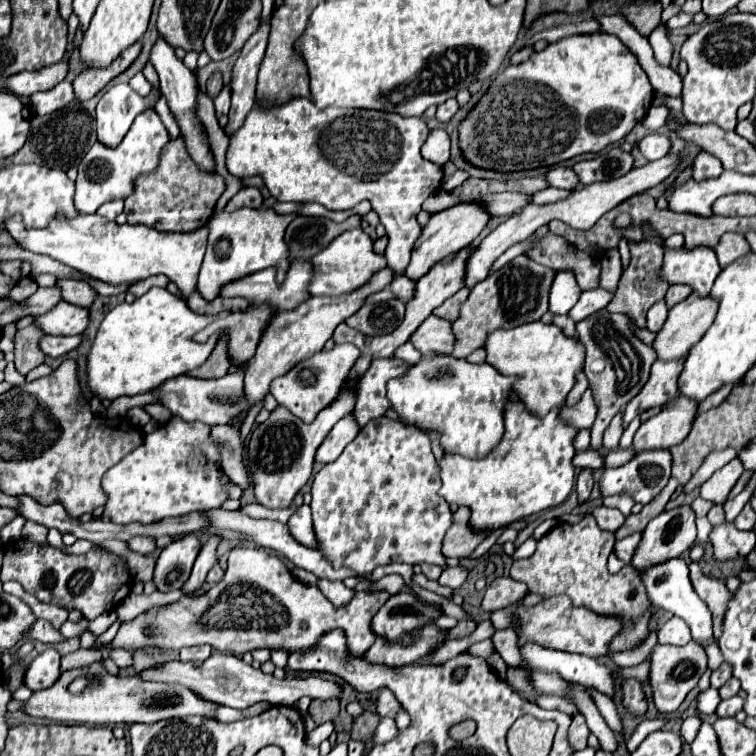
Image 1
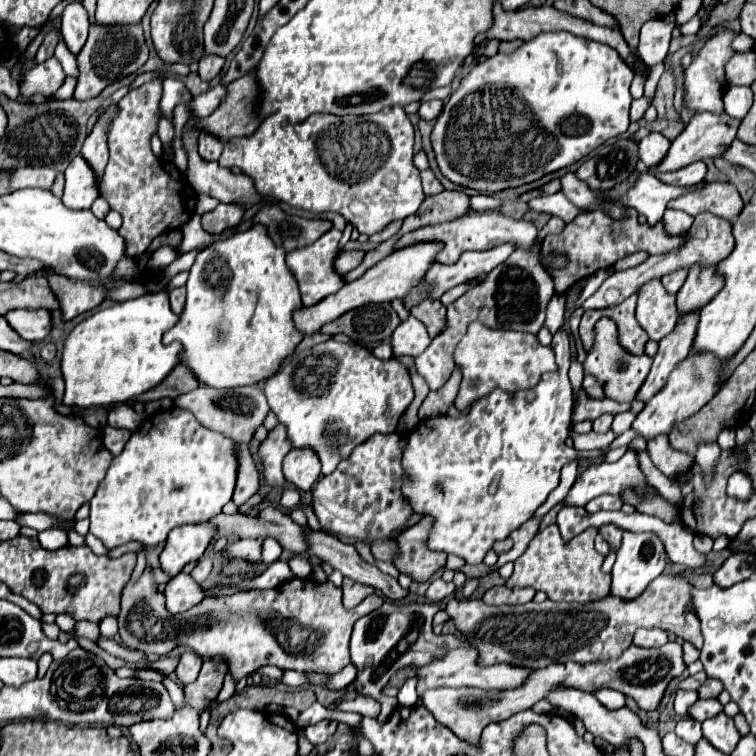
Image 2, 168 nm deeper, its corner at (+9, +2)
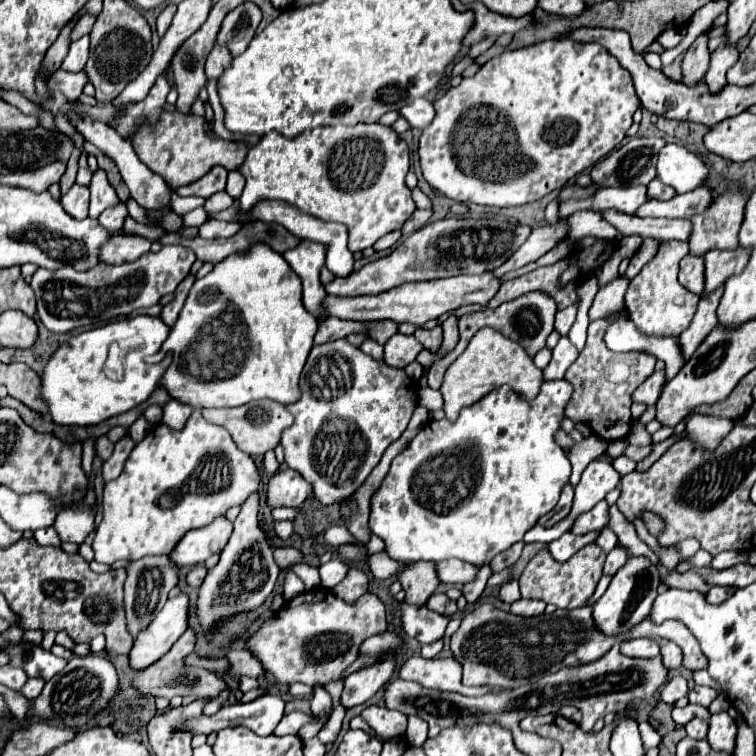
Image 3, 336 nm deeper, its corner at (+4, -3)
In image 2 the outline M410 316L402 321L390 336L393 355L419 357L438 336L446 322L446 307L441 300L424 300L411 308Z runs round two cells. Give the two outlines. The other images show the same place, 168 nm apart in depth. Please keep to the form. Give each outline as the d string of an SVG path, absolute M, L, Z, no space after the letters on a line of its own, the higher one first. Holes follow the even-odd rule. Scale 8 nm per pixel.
M424 300L422 304L411 308L410 314L415 315L419 321L423 321L432 339L438 336L445 326L446 307L441 300Z
M410 315L404 322L402 321L389 339L396 358L419 357L431 345L431 342L432 338L427 333L427 327L415 315Z

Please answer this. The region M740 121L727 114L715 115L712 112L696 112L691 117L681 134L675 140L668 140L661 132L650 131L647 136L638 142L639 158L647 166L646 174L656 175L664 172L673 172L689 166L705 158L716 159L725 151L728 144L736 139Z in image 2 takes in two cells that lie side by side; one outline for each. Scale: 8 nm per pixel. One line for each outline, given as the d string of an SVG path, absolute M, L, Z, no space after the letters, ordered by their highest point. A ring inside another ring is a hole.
M707 111L696 112L681 134L671 141L671 147L668 148L663 160L659 161L659 164L656 164L655 167L648 168L649 170L647 170L646 174L656 175L664 172L673 172L694 162L703 161L705 158L716 159L720 157L727 145L736 139L739 126L740 121L727 114L715 115Z
M650 131L647 136L638 142L639 158L647 168L655 167L659 161L663 160L671 147L671 141L661 132Z

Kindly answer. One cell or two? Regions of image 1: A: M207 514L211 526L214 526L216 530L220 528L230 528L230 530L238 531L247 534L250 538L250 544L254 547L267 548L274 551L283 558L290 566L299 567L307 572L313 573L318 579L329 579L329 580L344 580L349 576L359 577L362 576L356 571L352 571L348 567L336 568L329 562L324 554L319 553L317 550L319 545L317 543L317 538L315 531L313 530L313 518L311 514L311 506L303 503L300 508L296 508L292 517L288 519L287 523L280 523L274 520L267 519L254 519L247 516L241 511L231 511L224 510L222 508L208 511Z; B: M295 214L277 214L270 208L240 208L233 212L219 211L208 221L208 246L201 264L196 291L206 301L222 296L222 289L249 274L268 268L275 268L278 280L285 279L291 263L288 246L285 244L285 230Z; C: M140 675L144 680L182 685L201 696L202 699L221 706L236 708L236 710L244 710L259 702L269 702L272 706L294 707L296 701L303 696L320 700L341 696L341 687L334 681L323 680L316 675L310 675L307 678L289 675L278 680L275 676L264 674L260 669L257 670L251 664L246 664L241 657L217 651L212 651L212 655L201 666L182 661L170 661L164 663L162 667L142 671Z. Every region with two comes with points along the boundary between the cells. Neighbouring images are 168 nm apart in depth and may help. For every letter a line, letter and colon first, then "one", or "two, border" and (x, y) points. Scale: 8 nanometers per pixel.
A: two, border (287, 523), (289, 533), (294, 538), (300, 543), (316, 549)
B: one
C: one

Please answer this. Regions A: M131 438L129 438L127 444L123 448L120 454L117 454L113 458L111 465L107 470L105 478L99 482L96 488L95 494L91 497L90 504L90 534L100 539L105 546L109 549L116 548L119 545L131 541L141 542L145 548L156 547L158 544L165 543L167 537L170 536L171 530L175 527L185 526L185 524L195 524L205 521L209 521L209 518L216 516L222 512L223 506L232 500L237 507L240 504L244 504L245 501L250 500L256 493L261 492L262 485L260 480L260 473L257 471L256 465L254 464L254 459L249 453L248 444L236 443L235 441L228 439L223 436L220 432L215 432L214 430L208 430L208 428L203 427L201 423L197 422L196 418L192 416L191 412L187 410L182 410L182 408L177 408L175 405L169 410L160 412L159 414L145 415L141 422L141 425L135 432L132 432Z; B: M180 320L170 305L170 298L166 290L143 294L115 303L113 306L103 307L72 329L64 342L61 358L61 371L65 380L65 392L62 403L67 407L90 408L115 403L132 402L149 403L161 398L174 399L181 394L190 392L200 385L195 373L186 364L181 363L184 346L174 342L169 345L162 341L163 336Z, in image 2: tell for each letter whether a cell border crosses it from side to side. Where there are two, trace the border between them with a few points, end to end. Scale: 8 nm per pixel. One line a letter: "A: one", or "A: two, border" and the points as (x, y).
A: two, border (235, 442), (233, 449), (236, 466), (232, 499)
B: two, border (180, 363), (157, 384), (138, 395), (135, 399)

